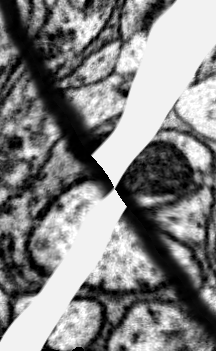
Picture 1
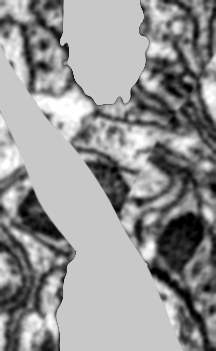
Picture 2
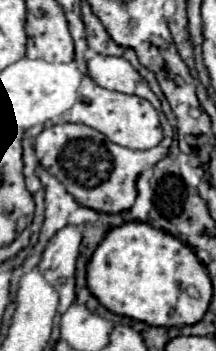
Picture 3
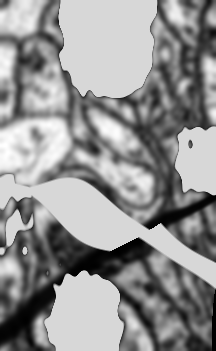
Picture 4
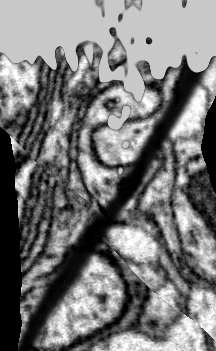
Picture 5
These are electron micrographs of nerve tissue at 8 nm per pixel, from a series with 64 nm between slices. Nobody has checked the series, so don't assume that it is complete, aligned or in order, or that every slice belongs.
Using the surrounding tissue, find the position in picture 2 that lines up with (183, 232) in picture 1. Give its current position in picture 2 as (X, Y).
(42, 262)

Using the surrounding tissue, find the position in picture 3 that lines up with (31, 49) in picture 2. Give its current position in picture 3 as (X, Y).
(28, 16)

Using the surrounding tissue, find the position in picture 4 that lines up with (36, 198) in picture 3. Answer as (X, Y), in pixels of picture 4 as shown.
(27, 271)

